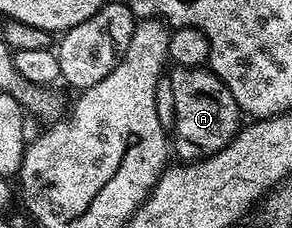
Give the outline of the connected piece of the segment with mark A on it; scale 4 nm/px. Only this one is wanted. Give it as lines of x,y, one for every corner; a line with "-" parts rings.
207,66
177,67
170,71
174,89
174,155
180,161
205,159
218,153
229,143
242,126
242,112
234,93

